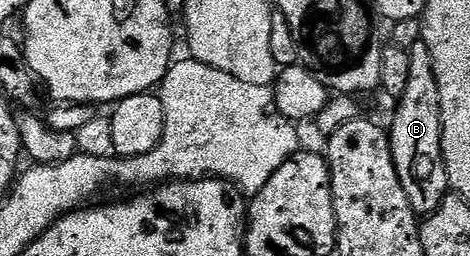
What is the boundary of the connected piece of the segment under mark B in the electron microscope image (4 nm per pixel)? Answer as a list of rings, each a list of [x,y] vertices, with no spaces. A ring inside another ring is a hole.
[[[421,39],[409,50],[409,80],[405,95],[397,98],[395,114],[389,124],[391,154],[397,167],[397,179],[405,187],[405,199],[416,215],[429,215],[449,196],[447,168],[441,147],[441,95],[437,91],[437,75],[429,55],[429,47]]]

